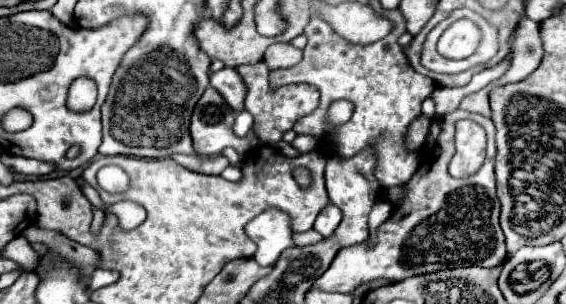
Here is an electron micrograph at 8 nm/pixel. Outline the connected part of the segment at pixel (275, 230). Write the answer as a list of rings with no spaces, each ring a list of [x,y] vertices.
[[[266,209],[246,225],[246,235],[256,237],[256,261],[262,267],[274,265],[284,249],[294,245],[294,231],[290,227],[288,213],[280,209]]]

